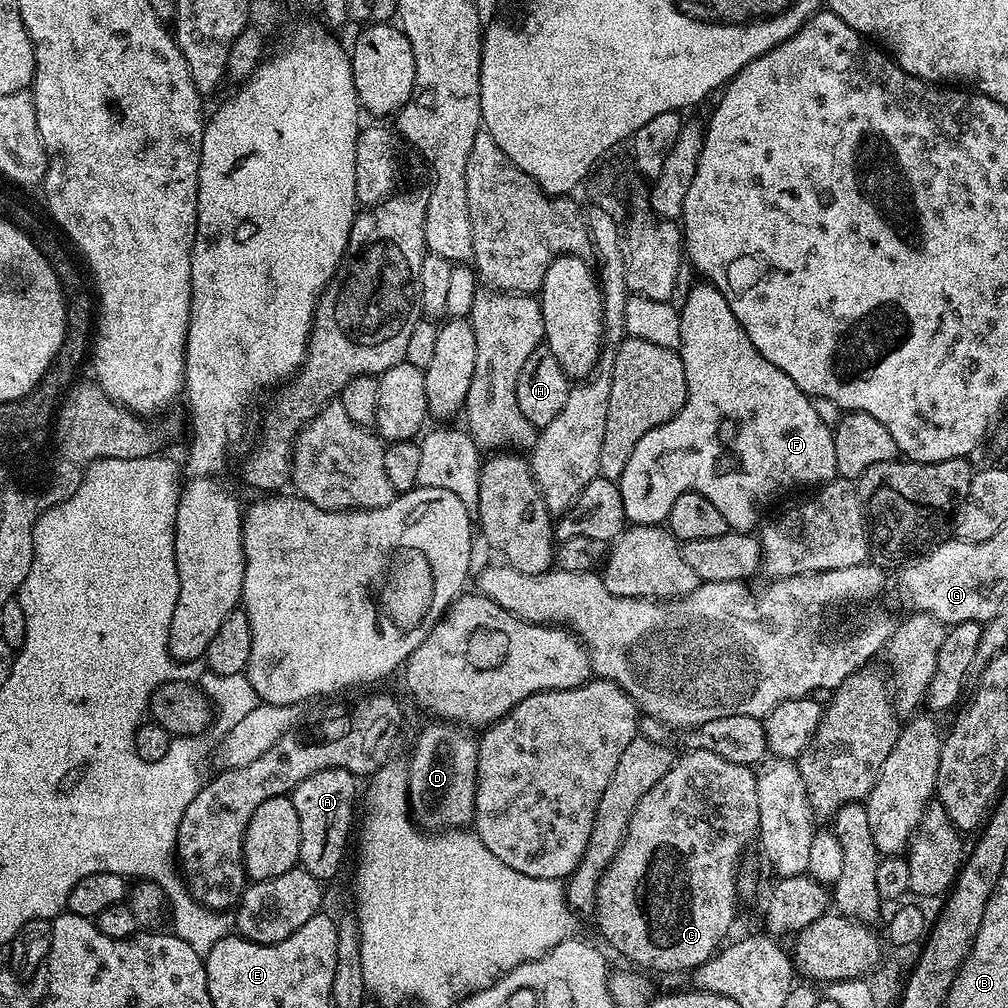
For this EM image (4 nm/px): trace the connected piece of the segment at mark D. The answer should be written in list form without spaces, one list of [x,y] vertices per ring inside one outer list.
[[[428,722],[412,748],[408,774],[408,807],[424,830],[460,830],[473,823],[476,811],[478,740],[467,727],[451,722]]]

